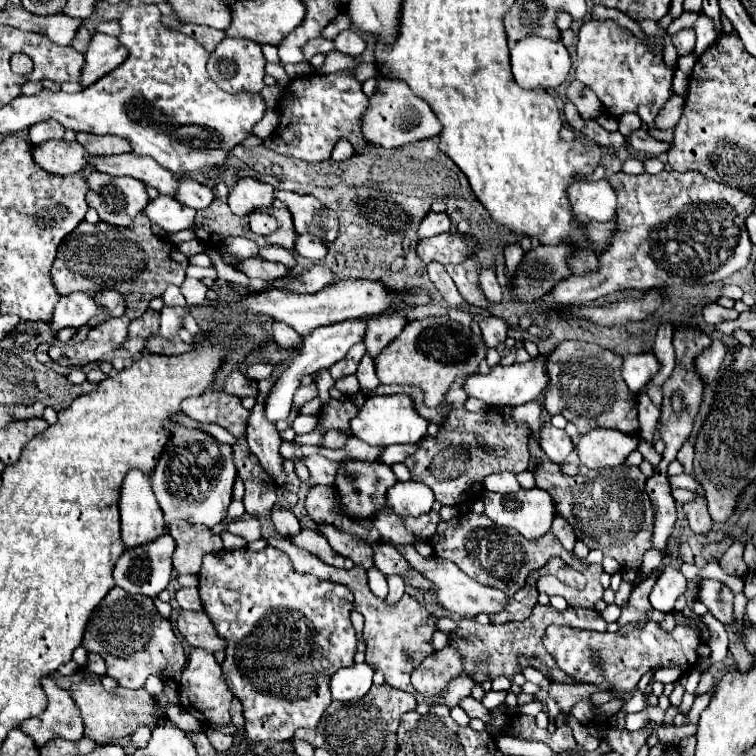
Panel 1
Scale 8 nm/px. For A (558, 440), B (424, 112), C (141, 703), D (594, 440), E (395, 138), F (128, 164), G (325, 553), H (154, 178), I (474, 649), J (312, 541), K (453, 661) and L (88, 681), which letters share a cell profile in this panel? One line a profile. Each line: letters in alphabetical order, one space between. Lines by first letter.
A
B E
C L
D
F H
G J
I
K

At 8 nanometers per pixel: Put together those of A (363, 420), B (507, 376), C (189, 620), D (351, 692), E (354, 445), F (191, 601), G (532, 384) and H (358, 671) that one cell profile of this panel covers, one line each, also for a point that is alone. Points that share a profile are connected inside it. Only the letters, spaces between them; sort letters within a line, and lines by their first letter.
A
B G
C
D H
E
F

